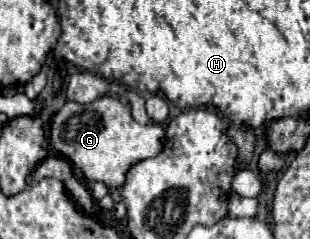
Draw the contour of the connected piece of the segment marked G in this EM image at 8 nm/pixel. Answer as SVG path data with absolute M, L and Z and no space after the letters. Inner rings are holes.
M103 96L89 104L67 102L51 124L51 144L79 166L89 182L105 182L109 188L121 188L129 168L141 160L153 158L165 144L163 124L139 124L131 116L131 106L115 96Z

